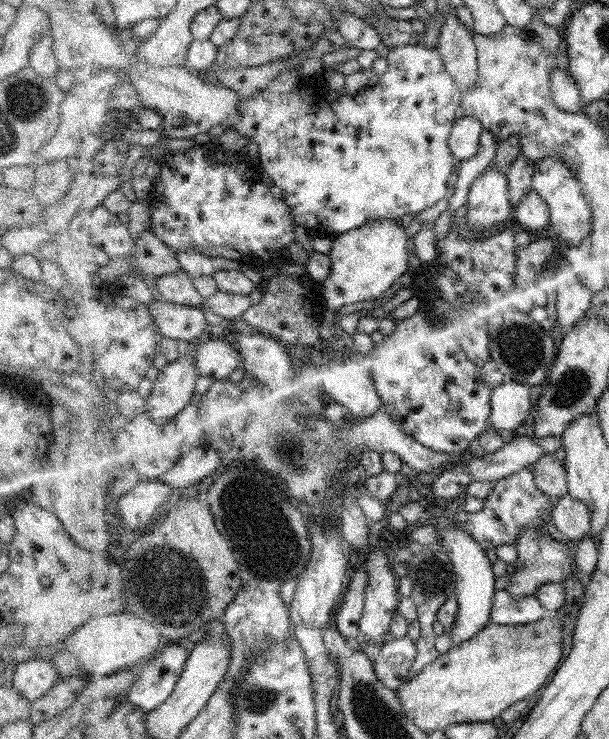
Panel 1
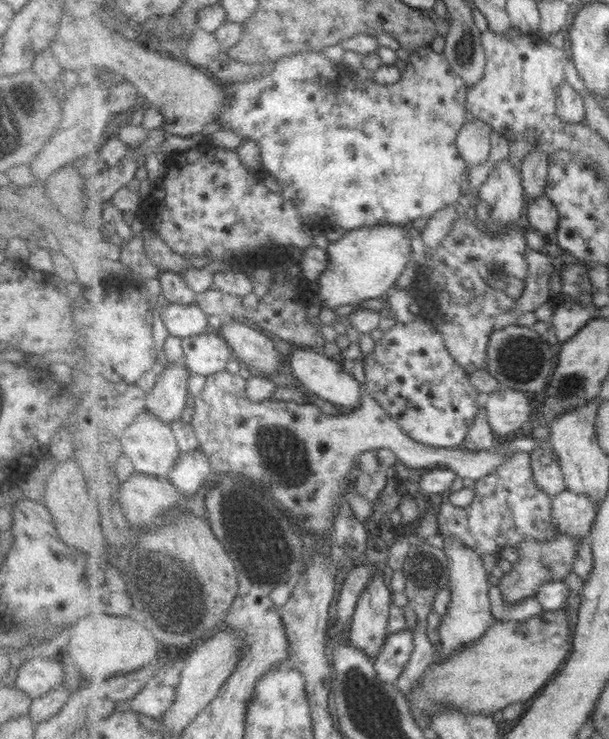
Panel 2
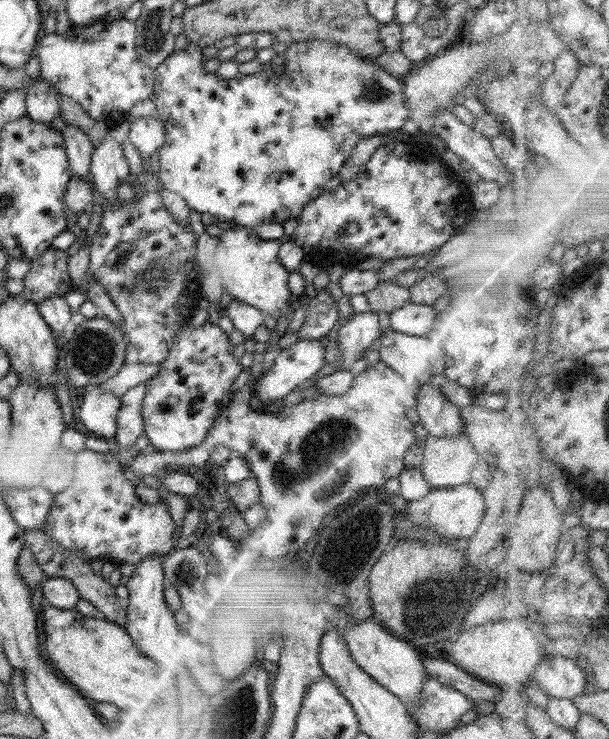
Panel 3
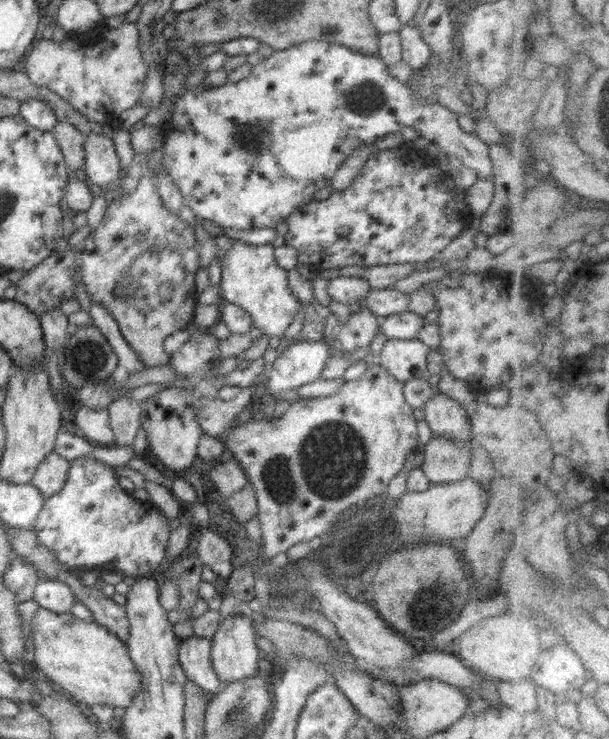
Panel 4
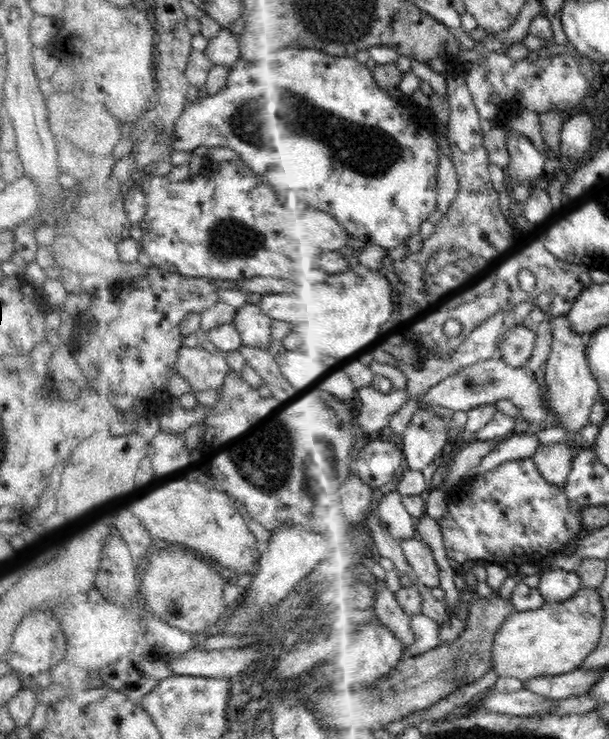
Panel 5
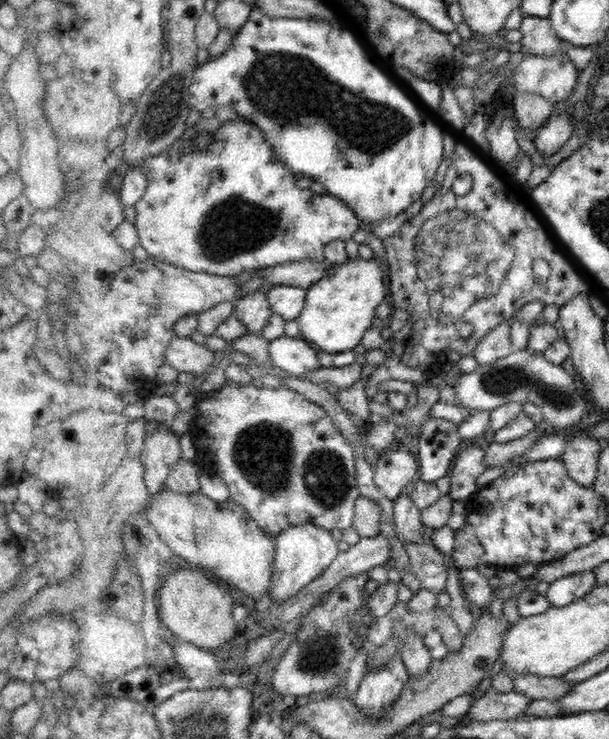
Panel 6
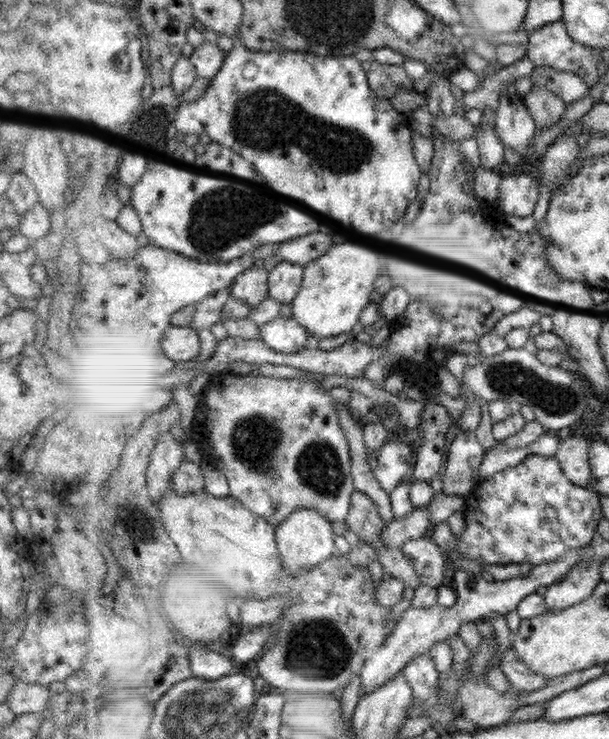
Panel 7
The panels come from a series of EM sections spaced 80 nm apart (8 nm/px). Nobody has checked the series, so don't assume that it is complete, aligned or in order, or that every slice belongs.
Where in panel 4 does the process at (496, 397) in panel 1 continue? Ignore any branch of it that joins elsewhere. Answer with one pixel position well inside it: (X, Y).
(92, 425)

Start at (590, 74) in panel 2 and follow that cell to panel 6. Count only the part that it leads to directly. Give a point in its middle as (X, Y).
(583, 11)

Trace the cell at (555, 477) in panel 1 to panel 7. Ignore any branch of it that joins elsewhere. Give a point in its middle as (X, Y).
(575, 453)

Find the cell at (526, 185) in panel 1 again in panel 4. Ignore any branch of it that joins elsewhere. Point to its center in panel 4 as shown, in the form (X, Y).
(70, 142)

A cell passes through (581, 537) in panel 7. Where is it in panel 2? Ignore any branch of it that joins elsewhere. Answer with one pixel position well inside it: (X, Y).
(509, 507)

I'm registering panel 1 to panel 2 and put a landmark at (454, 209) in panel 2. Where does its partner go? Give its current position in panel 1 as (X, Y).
(443, 206)

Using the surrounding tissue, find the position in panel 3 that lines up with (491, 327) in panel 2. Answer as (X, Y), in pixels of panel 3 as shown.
(125, 317)

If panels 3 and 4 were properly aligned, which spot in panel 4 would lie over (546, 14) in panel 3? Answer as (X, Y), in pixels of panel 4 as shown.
(542, 19)

